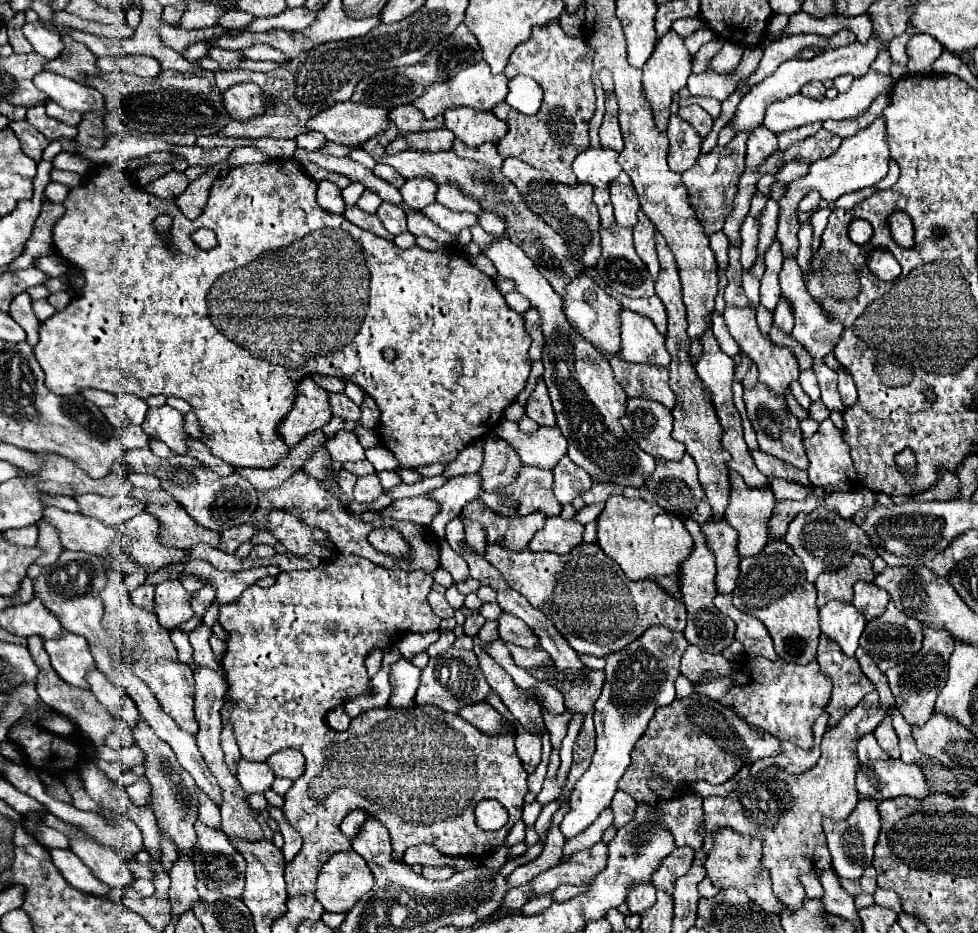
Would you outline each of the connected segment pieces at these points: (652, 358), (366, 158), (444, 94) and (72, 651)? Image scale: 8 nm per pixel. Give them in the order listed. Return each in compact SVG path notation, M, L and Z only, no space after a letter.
M621 309L621 357L625 361L655 363L661 367L667 367L671 361L665 349L665 337L647 317L629 309Z
M359 149L359 151L353 151L351 155L349 155L353 161L357 161L357 163L361 163L361 165L365 165L367 169L373 169L375 165L377 165L377 161L367 153L367 151L363 151L363 149Z
M479 61L477 65L471 65L469 69L457 73L457 77L453 77L449 81L441 81L441 83L429 85L429 89L425 89L425 93L413 105L427 119L433 119L435 115L443 113L449 107L473 107L477 111L491 111L497 103L505 101L507 93L509 93L509 79L503 73L501 75L491 75L489 65L485 61Z
M65 633L63 639L43 641L43 645L51 657L53 669L67 685L77 689L89 689L85 677L87 671L95 665L95 661L85 637Z

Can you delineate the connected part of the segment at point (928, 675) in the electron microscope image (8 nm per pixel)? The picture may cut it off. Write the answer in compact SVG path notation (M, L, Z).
M923 625L923 645L921 651L915 653L913 659L895 665L893 669L889 669L885 675L889 679L889 687L895 695L897 701L897 709L903 713L903 717L911 723L911 725L923 725L935 707L935 699L939 695L941 685L947 681L947 663L953 651L953 635L945 633L945 629L933 629L929 625Z

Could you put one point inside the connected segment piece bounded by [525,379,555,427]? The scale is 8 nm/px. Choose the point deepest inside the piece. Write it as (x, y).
(538, 407)

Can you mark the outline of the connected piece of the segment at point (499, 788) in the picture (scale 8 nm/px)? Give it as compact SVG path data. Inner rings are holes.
M335 555L309 571L281 571L273 587L261 589L259 585L251 585L239 601L219 609L219 623L229 633L221 665L229 681L227 699L237 703L229 719L241 757L247 761L265 761L283 749L297 749L305 755L305 773L287 791L283 805L285 819L303 837L301 851L285 865L285 881L291 897L315 891L315 879L323 863L333 853L351 849L351 840L341 833L339 825L343 815L349 815L353 809L365 809L369 817L389 829L393 857L397 859L403 857L405 849L419 843L429 843L445 855L481 859L501 847L509 829L521 819L523 797L529 789L527 771L515 751L517 733L513 727L507 733L487 735L455 713L445 713L435 705L371 709L355 717L347 731L333 731L325 723L327 709L333 709L333 691L353 689L353 695L367 691L369 677L363 661L371 649L387 649L397 641L397 635L407 631L427 633L439 629L441 619L427 603L431 585L433 577L425 571L391 571L357 555ZM317 699L329 699L331 705L317 705ZM483 799L497 799L509 811L509 821L499 831L477 829L475 807Z

